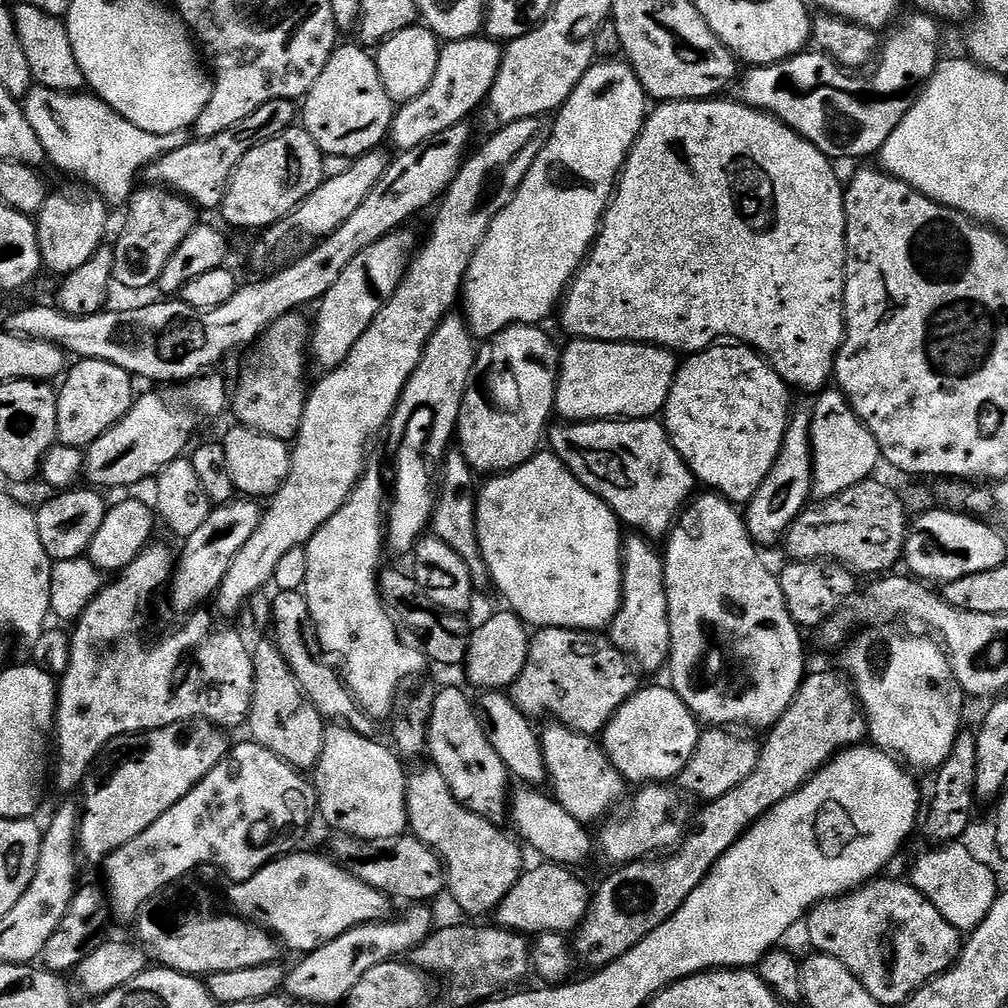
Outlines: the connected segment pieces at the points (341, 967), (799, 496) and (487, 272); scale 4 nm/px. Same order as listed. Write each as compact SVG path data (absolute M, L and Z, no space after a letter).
M412 906L405 914L404 920L389 918L381 920L378 924L363 924L357 928L351 928L346 934L342 934L334 942L324 944L318 950L307 953L287 973L283 991L291 999L301 1000L305 1006L312 1004L336 1004L343 1002L350 990L358 986L360 979L364 977L374 966L393 958L404 958L412 949L431 936L434 931L432 924L431 907Z
M793 411L782 450L778 450L778 458L770 474L766 474L762 486L758 486L751 500L747 501L746 511L743 513L753 542L758 546L776 544L779 540L781 543L788 535L788 527L809 507L812 499L812 418L807 411Z
M604 58L599 62L593 63L578 86L570 94L570 98L560 107L559 112L555 113L551 121L552 133L538 158L534 158L534 166L526 174L524 181L518 186L516 196L508 205L501 210L494 218L486 238L482 238L482 246L474 254L470 262L470 270L464 279L464 291L462 293L462 315L468 321L468 330L473 337L489 338L496 336L500 331L516 324L543 325L544 319L548 315L557 311L558 305L563 301L575 275L580 271L584 261L588 259L589 252L592 251L592 244L596 241L596 236L600 233L600 223L604 221L604 211L608 209L608 204L616 191L617 180L621 172L624 171L624 164L628 161L628 153L631 152L634 142L639 138L640 131L645 119L650 111L650 98L644 93L642 82L634 74L634 70L623 59Z

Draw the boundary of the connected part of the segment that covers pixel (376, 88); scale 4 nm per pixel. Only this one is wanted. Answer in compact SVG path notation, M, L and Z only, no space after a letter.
M341 43L332 51L318 82L302 100L302 127L325 156L364 156L385 143L392 126L394 105L382 86L373 53L353 44Z

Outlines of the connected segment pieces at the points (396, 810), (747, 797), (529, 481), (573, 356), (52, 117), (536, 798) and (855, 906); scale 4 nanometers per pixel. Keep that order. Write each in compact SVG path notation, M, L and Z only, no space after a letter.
M343 726L325 727L322 754L314 769L314 783L319 815L324 815L325 822L336 828L332 830L337 833L363 840L386 840L409 831L405 765L385 744Z
M816 672L805 675L802 686L798 690L798 694L794 698L794 702L786 710L786 714L782 714L782 718L773 724L770 731L767 733L768 741L763 741L760 749L760 757L758 758L758 766L754 766L754 774L750 774L750 778L746 778L746 782L742 782L742 786L736 786L734 790L730 790L730 794L722 794L722 798L711 801L707 805L708 808L704 813L699 813L698 819L695 821L694 827L685 836L682 847L679 850L673 851L671 854L665 855L663 858L645 858L635 864L626 864L619 867L613 876L608 876L600 884L600 889L595 889L592 903L588 909L588 916L584 919L584 923L580 925L574 936L574 952L581 961L584 960L589 964L589 969L599 970L605 968L610 962L614 962L618 958L622 958L622 954L626 954L634 946L638 946L638 942L642 942L646 938L646 934L650 934L654 930L658 930L658 926L662 926L667 922L673 914L682 906L682 902L686 902L686 898L690 898L690 894L694 894L694 890L708 877L708 872L718 862L718 858L722 858L722 854L726 854L730 850L730 846L734 846L734 842L738 842L738 838L743 836L749 828L753 828L758 821L774 806L778 806L778 802L782 802L786 798L790 798L796 792L800 791L805 783L816 772L821 772L830 761L834 759L839 752L843 752L846 748L854 748L865 743L868 736L868 718L864 714L863 707L854 691L853 685L849 683L843 675L835 676L832 672Z
M540 450L522 465L483 481L476 497L478 542L491 583L525 625L604 630L620 609L624 582L622 525L612 507L595 496L551 451Z
M579 338L569 339L569 344L563 345L562 351L559 353L559 376L557 378L556 386L556 401L555 401L555 415L564 422L583 422L586 420L614 420L623 418L626 420L647 420L649 418L656 418L663 413L664 403L668 400L668 395L672 389L672 383L676 377L676 370L678 367L678 360L673 353L666 348L657 348L654 344L629 344L623 340L582 340Z
M33 87L23 97L24 117L34 126L38 142L42 142L44 155L56 168L85 180L91 191L99 194L109 206L127 205L132 193L137 191L136 179L158 158L186 146L190 136L187 131L174 134L150 134L142 126L134 126L95 94L55 92L49 88Z
M520 786L510 796L510 821L516 827L515 835L525 845L529 844L536 852L541 852L545 861L565 866L584 864L594 856L594 836L574 814L562 810L562 806L547 791L532 786Z
M877 878L863 884L855 892L847 892L834 900L824 900L807 913L808 940L817 953L838 958L881 1006L896 1004L903 1006L912 995L936 976L948 971L960 958L962 934L929 902L910 882Z

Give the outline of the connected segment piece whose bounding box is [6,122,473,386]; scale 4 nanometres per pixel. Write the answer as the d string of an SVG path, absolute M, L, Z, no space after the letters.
M471 123L455 124L450 126L450 130L442 130L442 134L434 134L426 142L414 146L414 150L400 152L399 155L389 163L386 174L378 178L378 186L366 194L366 199L334 234L330 234L325 240L319 241L308 253L297 255L287 266L281 267L277 276L272 276L269 280L264 280L261 284L244 284L237 287L234 298L226 302L223 306L214 306L214 310L198 310L190 306L179 298L160 298L157 304L144 304L141 308L132 308L129 312L111 312L105 310L93 316L67 316L61 312L59 307L51 303L38 304L34 308L20 308L6 324L7 331L16 336L25 336L31 340L41 340L57 344L64 349L65 353L82 360L101 360L102 362L112 362L114 366L120 366L122 370L129 372L133 378L140 376L144 380L161 380L161 385L168 386L173 382L187 382L203 376L219 362L223 356L228 356L231 352L236 352L239 348L255 345L263 337L268 328L278 318L290 315L291 312L304 310L307 304L315 305L338 282L342 270L350 266L353 258L358 258L366 246L374 246L382 238L386 238L394 231L403 229L404 224L411 216L419 214L423 208L431 209L447 192L454 182L454 178L460 173L466 157L469 155L472 144Z

